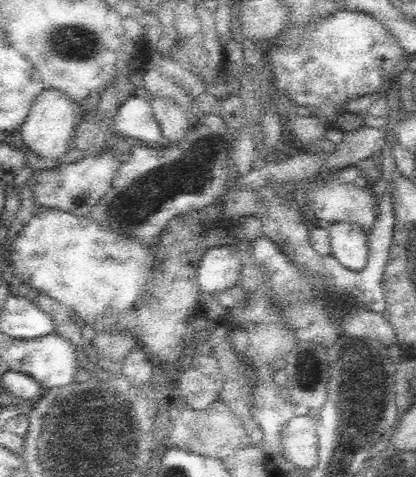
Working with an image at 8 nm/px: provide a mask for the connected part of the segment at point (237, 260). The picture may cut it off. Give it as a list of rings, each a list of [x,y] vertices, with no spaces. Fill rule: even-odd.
[[[235,245],[210,246],[198,266],[197,284],[202,293],[214,297],[222,290],[234,288],[240,280],[242,260]]]

